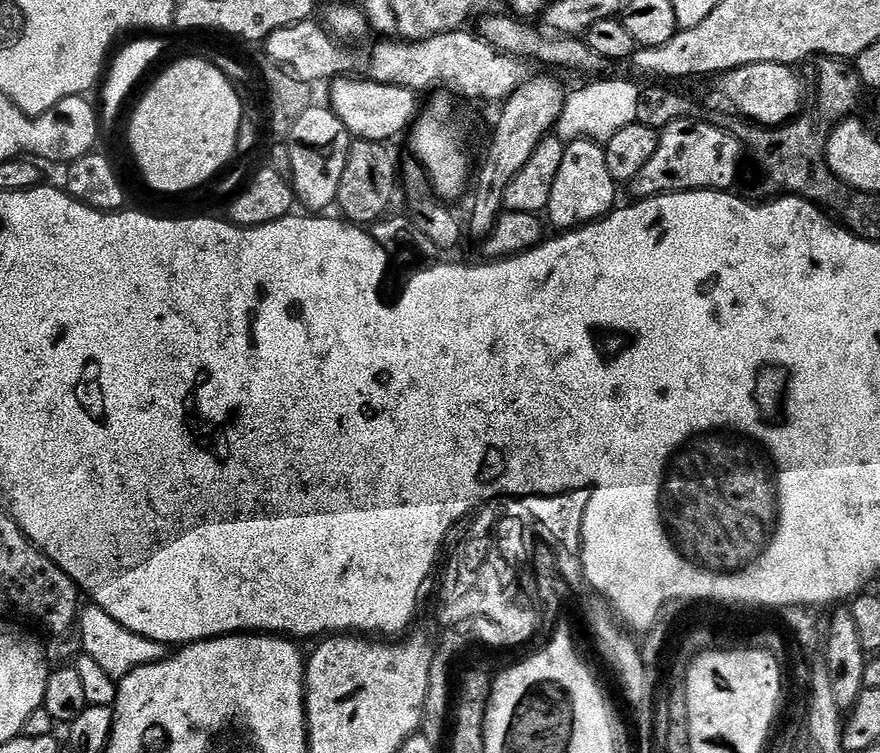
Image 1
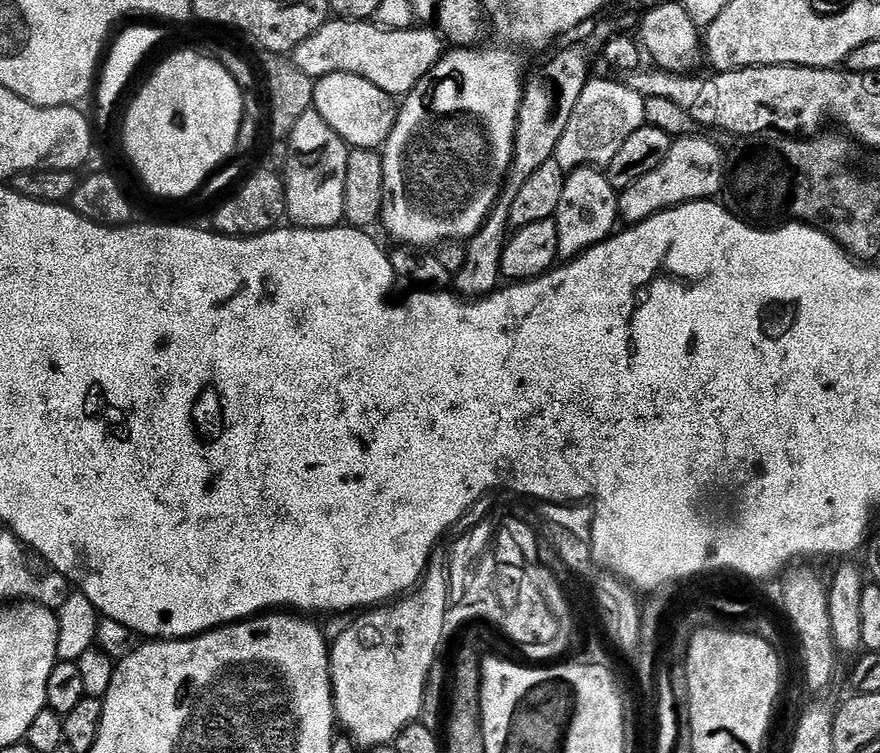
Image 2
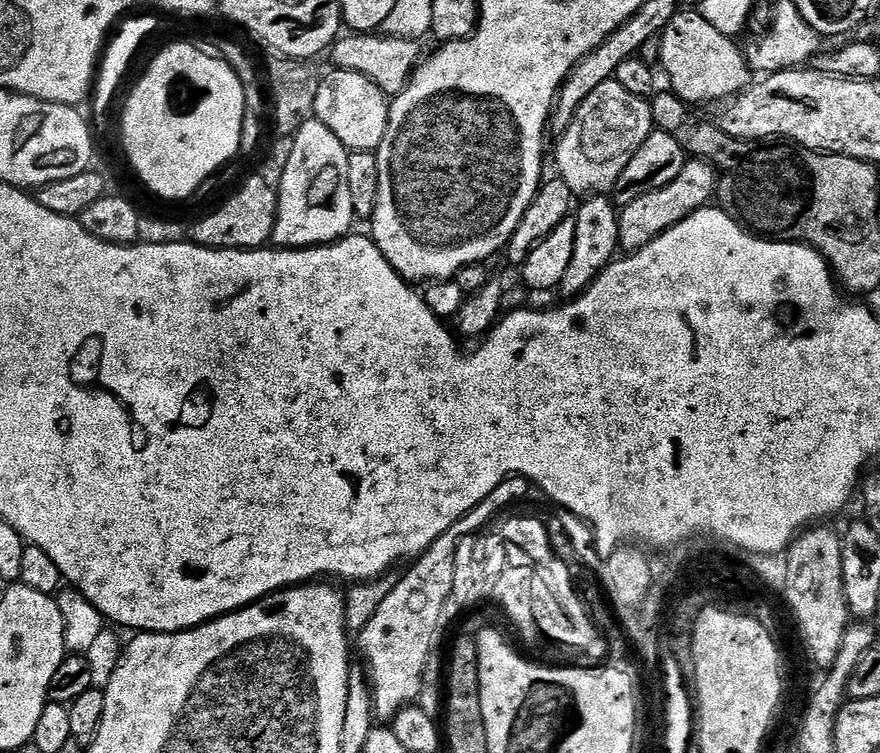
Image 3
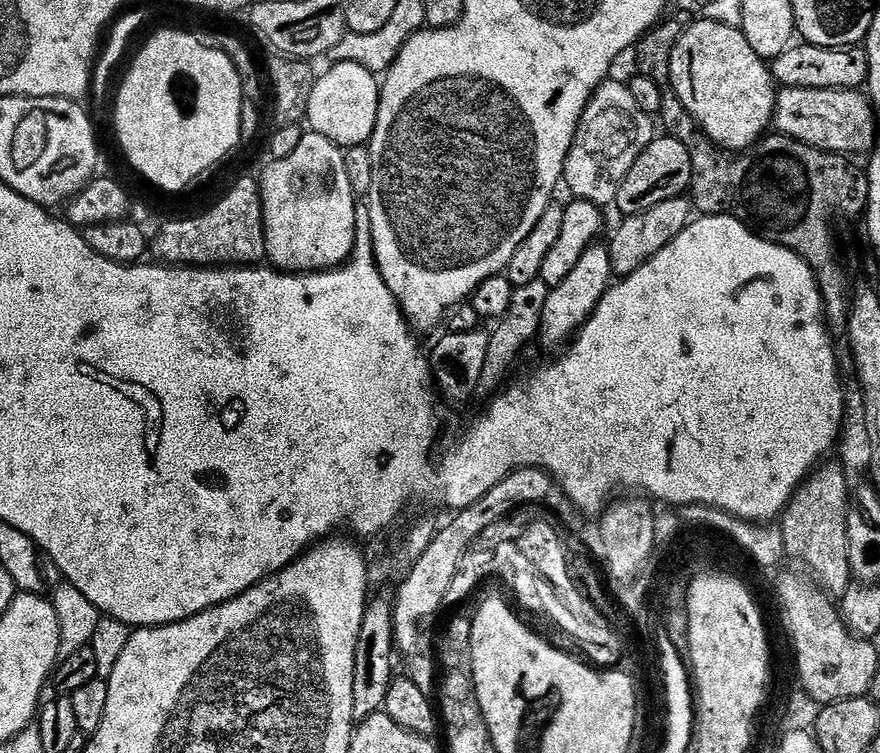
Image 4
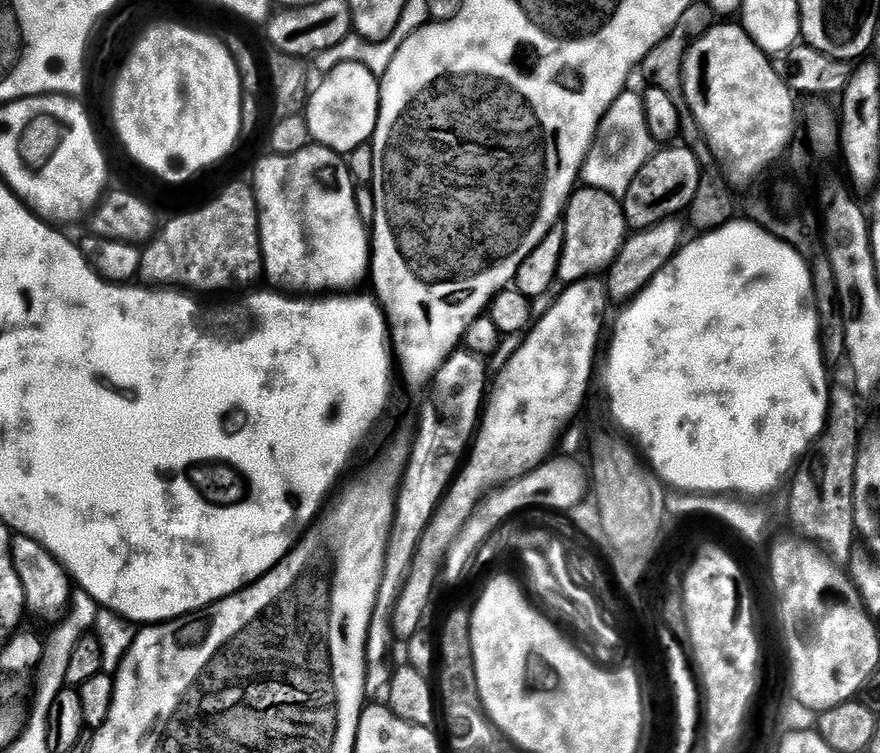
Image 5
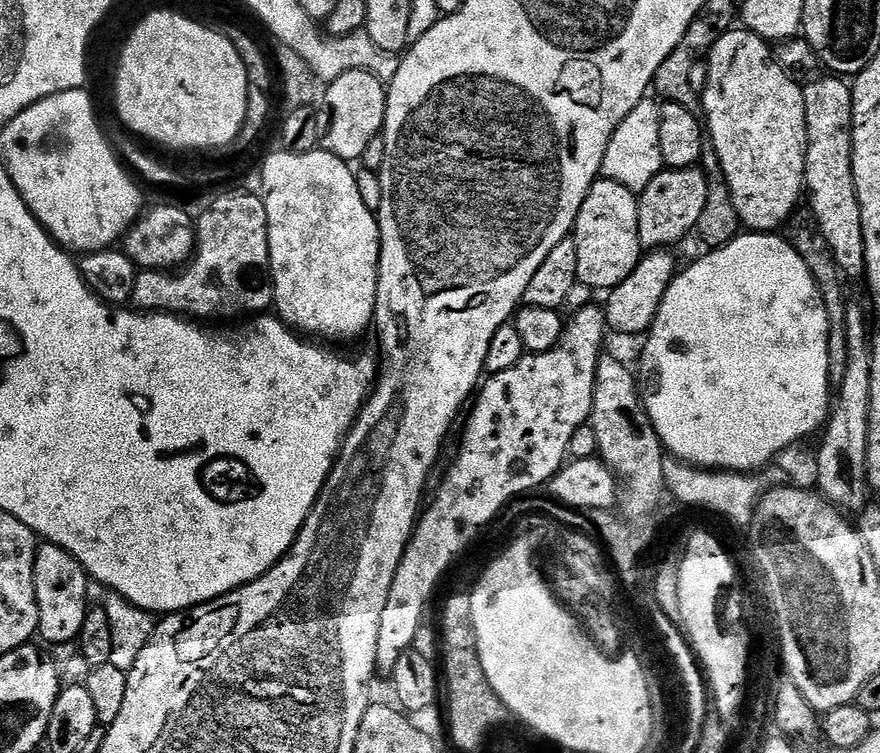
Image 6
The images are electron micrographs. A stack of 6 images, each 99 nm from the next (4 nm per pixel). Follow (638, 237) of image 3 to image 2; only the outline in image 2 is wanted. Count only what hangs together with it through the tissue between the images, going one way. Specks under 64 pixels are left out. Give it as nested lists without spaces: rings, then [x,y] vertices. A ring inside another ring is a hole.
[[[701,134],[685,135],[673,139],[666,162],[650,174],[638,178],[630,187],[619,193],[621,221],[627,225],[640,224],[656,213],[668,208],[692,203],[698,200],[712,200],[726,188],[726,168],[724,172],[724,152],[712,140]]]

